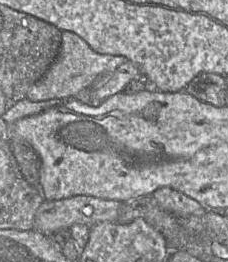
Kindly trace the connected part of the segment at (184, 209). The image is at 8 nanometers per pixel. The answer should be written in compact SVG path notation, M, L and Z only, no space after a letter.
M160 187L153 192L152 196L163 210L176 216L201 216L209 210L201 206L196 200L172 187Z

